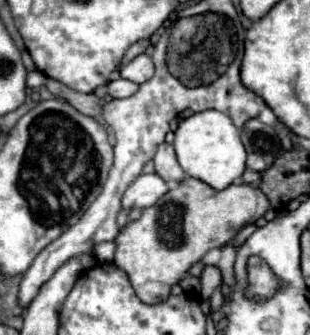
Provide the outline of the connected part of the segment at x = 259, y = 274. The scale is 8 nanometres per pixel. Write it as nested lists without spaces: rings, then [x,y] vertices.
[[[250,257],[250,261],[248,261],[248,295],[258,301],[268,299],[270,295],[274,295],[274,291],[278,291],[278,287],[280,287],[278,277],[270,271],[266,261],[262,261],[260,257]]]

